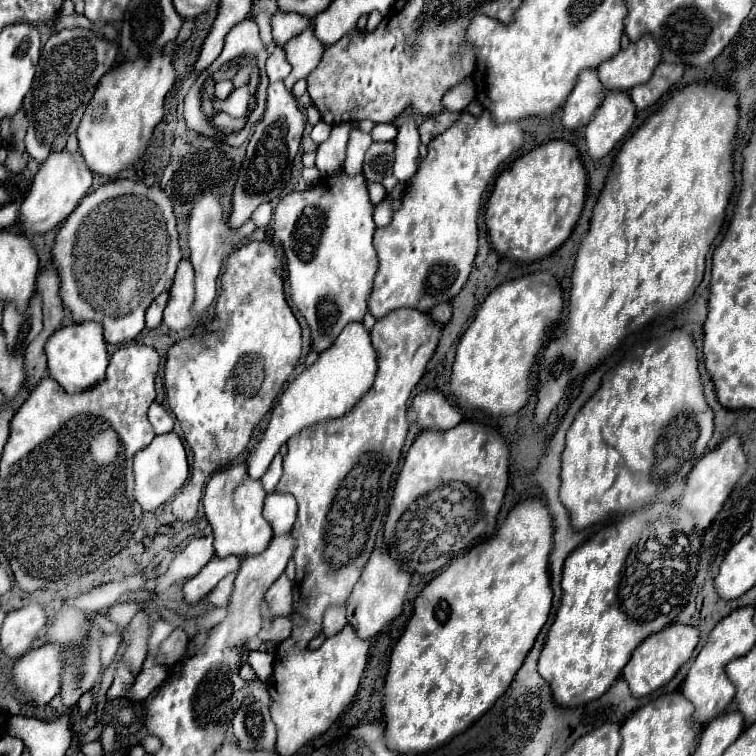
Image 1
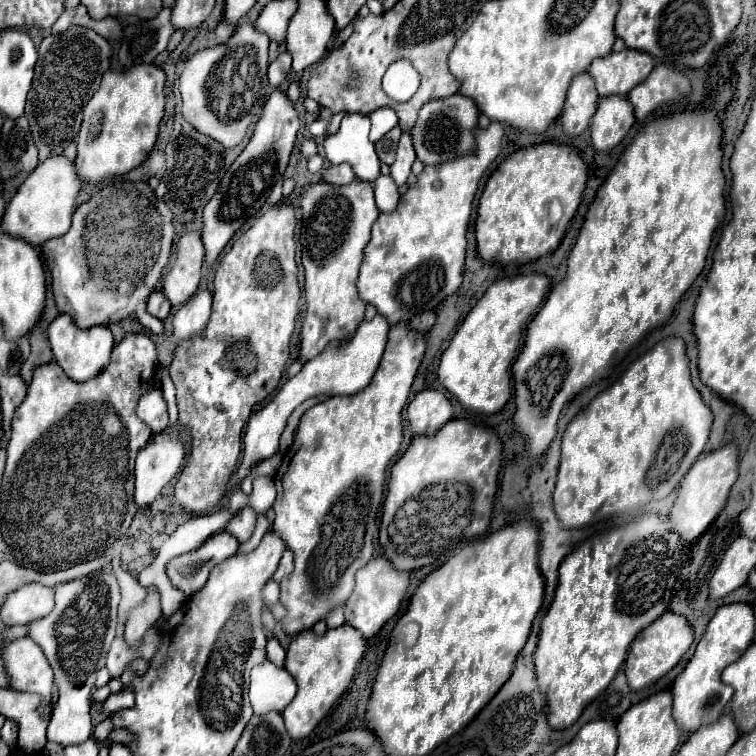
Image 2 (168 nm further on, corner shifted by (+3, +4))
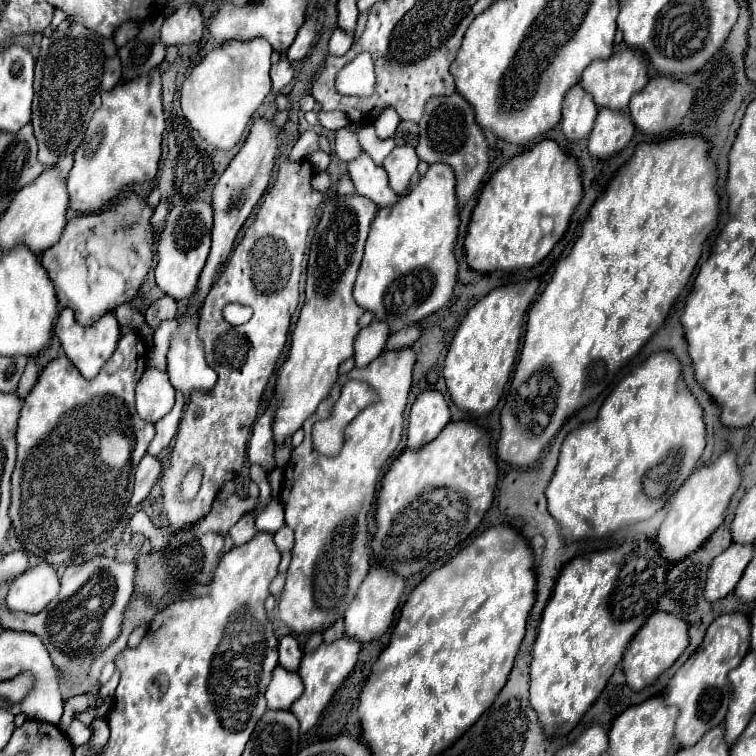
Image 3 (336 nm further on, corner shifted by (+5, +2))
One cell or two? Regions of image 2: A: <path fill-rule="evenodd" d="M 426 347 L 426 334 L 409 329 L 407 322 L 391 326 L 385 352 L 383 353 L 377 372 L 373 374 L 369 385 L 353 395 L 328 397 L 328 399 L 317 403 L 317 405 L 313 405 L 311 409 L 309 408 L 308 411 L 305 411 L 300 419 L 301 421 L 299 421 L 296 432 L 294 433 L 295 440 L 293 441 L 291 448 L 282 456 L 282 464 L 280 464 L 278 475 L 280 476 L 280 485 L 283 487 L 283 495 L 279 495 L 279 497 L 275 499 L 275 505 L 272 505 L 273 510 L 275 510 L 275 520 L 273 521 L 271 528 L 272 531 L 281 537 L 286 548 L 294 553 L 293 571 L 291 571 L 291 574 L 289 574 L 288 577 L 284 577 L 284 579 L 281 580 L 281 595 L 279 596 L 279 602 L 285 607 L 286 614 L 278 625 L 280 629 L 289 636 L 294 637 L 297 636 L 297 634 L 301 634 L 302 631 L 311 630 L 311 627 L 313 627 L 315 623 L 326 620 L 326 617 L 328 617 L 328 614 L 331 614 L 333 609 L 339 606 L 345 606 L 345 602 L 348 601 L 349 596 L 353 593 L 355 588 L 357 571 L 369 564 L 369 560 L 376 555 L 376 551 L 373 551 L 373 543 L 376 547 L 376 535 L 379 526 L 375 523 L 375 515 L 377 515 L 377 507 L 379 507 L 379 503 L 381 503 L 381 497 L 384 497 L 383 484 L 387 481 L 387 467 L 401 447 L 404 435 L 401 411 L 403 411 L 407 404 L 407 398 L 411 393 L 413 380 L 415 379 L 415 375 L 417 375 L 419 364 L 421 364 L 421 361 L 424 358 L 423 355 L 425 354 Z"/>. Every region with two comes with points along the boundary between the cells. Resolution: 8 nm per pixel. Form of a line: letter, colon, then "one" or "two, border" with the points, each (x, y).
A: one

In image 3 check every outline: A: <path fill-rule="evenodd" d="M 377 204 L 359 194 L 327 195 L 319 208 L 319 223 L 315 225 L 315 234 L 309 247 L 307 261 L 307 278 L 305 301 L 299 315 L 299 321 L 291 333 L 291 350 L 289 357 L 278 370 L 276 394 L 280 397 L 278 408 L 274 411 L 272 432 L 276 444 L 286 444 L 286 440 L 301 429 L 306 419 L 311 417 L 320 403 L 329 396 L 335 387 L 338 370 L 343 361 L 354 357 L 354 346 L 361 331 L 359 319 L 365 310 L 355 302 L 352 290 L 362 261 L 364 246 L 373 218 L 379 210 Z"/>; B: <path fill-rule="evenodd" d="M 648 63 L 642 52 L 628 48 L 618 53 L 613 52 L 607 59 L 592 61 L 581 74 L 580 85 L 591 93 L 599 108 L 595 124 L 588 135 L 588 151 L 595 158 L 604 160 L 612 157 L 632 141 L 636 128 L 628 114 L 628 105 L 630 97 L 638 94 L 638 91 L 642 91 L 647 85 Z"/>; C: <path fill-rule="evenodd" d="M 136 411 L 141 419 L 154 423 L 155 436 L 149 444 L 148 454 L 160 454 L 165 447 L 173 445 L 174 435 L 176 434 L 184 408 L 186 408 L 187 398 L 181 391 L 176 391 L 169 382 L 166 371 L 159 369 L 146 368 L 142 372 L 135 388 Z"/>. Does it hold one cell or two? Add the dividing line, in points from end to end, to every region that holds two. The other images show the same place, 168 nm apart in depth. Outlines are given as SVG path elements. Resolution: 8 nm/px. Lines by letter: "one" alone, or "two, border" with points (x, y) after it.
A: one
B: two, border (599, 108), (607, 106), (611, 109), (627, 112)
C: two, border (176, 391), (170, 410), (154, 423)

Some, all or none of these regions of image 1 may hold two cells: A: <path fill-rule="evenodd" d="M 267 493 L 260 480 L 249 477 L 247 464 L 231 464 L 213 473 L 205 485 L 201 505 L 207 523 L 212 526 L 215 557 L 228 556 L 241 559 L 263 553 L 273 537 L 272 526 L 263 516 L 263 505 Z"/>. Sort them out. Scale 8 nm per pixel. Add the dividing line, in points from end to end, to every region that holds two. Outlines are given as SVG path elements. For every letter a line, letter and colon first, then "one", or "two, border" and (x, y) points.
A: one

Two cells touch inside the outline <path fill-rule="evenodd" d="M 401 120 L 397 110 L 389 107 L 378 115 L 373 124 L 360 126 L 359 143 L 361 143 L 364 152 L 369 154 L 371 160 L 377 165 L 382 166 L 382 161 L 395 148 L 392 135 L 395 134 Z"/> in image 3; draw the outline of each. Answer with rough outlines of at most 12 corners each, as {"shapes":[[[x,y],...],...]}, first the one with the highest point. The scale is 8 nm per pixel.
{"shapes":[[[385,108],[372,124],[378,139],[392,138],[401,120]],[[372,124],[360,126],[364,152],[380,166],[395,148],[392,138],[378,139]]]}

